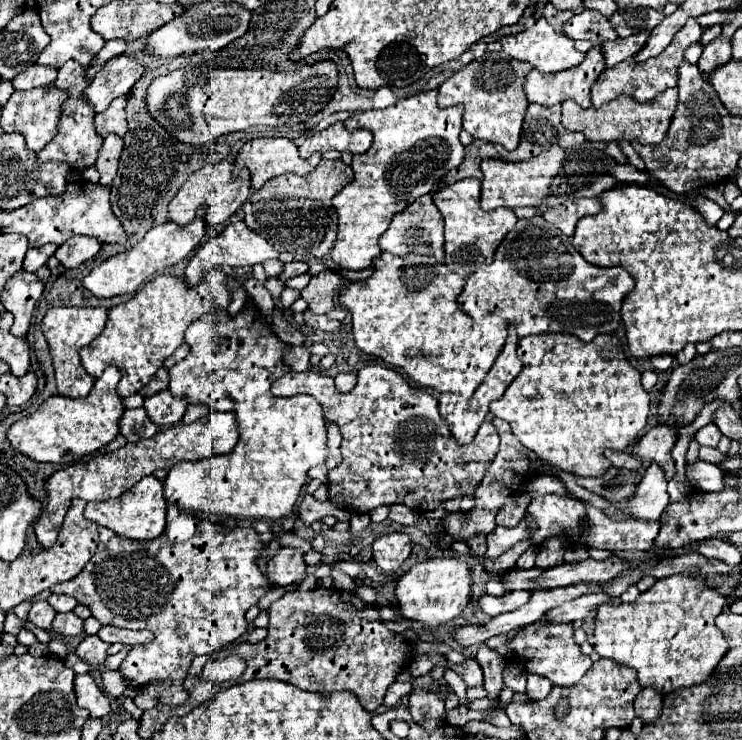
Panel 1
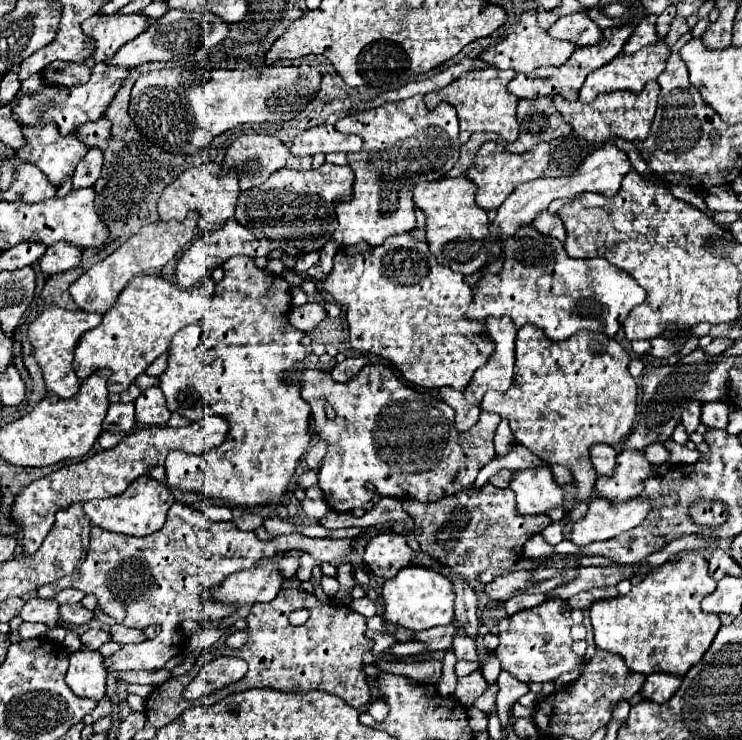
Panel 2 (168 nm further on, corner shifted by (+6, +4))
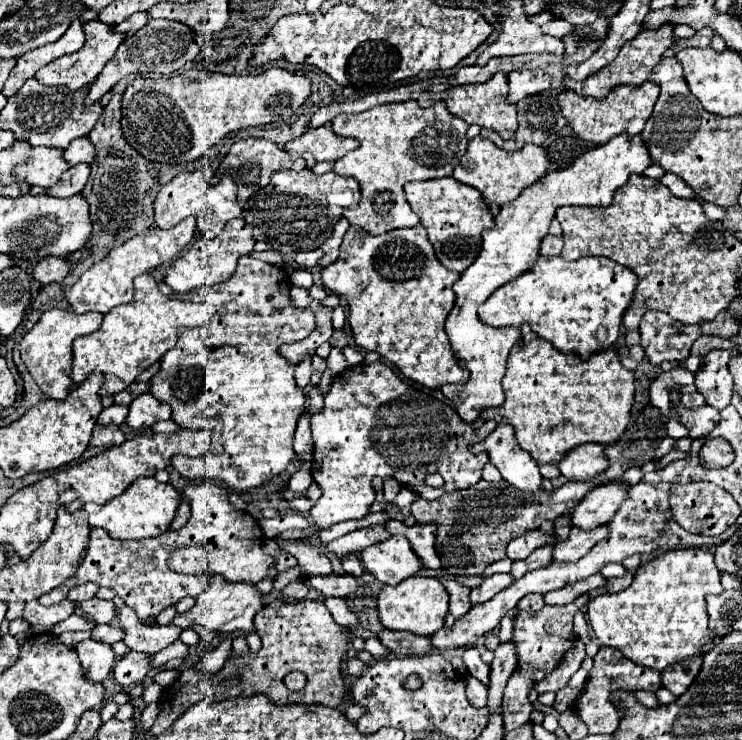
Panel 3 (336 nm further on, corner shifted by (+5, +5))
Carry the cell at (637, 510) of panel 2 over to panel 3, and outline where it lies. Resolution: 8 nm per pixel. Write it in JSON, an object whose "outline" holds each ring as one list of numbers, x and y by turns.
{"outline":[[571,526,567,540,561,540,553,546,553,560,575,562,583,554,587,554,587,550,591,550,591,546,595,546,597,542,607,538,607,534,609,534,609,526,595,526,593,530,581,530,577,526]]}

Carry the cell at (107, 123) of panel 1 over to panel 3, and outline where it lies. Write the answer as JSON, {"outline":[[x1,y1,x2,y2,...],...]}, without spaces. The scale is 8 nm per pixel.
{"outline":[[83,136,83,138,77,138,75,142,71,142,71,146,67,146,63,156,71,166,75,166,79,162,89,162,91,164,93,158,95,158,95,146,89,140,89,136]]}

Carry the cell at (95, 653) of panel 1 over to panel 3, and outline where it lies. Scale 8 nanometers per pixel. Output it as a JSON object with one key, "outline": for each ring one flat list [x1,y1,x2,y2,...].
{"outline":[[95,624,95,628,91,630,91,638,99,640,99,642,105,642,105,644,113,644,113,642,123,638,123,630,113,628,109,624]]}

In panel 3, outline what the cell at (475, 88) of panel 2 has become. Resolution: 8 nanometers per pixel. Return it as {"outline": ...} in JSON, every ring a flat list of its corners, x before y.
{"outline":[[497,72,491,80,483,84,463,84,463,86,453,86,447,92,443,92,443,100,449,108,451,114,459,116,467,124,477,124,481,128,491,128,495,130,503,140,511,140,517,132,517,108,515,104,507,102,507,74]]}

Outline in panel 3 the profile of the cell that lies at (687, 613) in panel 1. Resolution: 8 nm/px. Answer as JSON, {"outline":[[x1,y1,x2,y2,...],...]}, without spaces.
{"outline":[[677,548,677,550,667,550,655,560,645,562,627,590,617,594,603,594,589,600,587,618,601,644,617,648,625,658,631,658,639,666,661,672,675,662,701,656,703,646,715,640,715,632,709,628,705,596,721,594,721,592,723,588,719,582,719,570,713,562,713,554,703,548]]}

